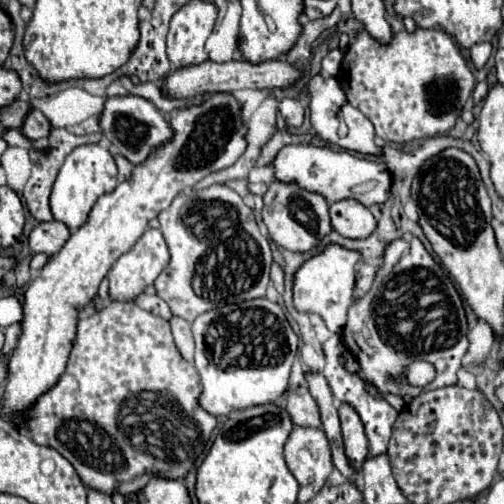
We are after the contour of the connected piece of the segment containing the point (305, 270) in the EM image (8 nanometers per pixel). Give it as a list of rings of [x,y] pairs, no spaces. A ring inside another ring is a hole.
[[[327,246],[323,254],[307,260],[295,274],[293,286],[293,302],[301,312],[319,314],[331,332],[341,332],[347,322],[347,310],[353,302],[353,286],[355,274],[353,268],[359,262],[359,252],[345,250],[341,246]]]

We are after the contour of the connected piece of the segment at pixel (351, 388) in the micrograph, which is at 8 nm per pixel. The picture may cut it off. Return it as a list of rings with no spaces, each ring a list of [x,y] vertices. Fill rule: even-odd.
[[[333,334],[325,344],[323,344],[323,350],[325,350],[325,378],[329,380],[329,386],[333,390],[333,396],[337,400],[341,400],[343,404],[349,404],[355,408],[355,412],[359,414],[363,426],[365,426],[365,434],[367,434],[367,440],[369,440],[369,448],[371,448],[371,456],[381,456],[387,452],[387,444],[389,444],[389,438],[391,438],[391,428],[397,420],[397,410],[393,406],[389,406],[383,398],[375,398],[371,396],[367,390],[365,390],[365,380],[359,376],[359,374],[351,374],[347,372],[341,364],[339,364],[339,356],[345,352],[345,344],[341,340],[339,334]]]

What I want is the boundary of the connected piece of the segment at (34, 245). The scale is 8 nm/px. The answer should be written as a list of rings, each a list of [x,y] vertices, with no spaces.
[[[59,220],[41,222],[29,234],[29,246],[33,252],[53,256],[63,248],[63,244],[69,240],[69,236],[71,236],[71,230],[63,222],[59,222]]]

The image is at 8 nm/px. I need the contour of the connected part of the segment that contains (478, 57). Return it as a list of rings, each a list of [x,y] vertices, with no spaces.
[[[483,42],[483,44],[475,44],[471,50],[469,50],[469,58],[473,64],[479,64],[479,68],[483,68],[491,56],[491,42]]]

